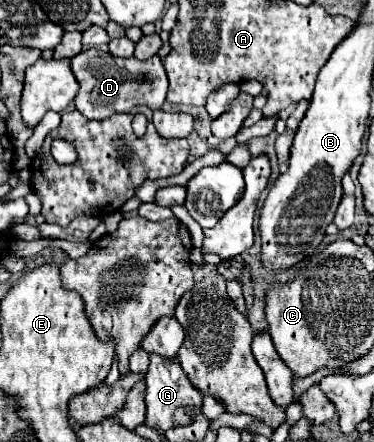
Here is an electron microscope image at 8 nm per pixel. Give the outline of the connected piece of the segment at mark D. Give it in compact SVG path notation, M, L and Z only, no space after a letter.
M87 49L79 53L79 57L71 59L71 69L79 81L75 107L87 119L105 119L113 113L127 113L137 105L161 109L161 105L165 103L167 73L157 55L147 61L139 61L135 57L115 57L107 49Z

